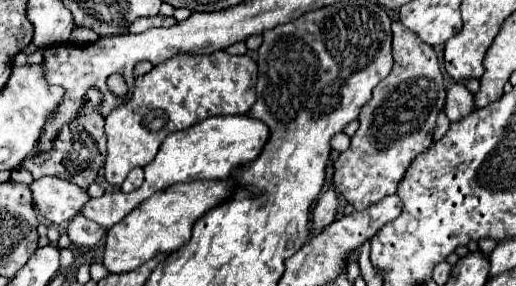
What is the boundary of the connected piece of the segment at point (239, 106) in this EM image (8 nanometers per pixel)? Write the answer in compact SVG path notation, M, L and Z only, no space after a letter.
M179 52L153 66L145 76L135 78L131 98L123 100L105 118L107 182L121 186L131 168L143 168L155 158L171 132L185 130L211 116L245 114L255 102L255 72L257 64L247 54L231 56L227 52L215 52L211 56L195 56Z

